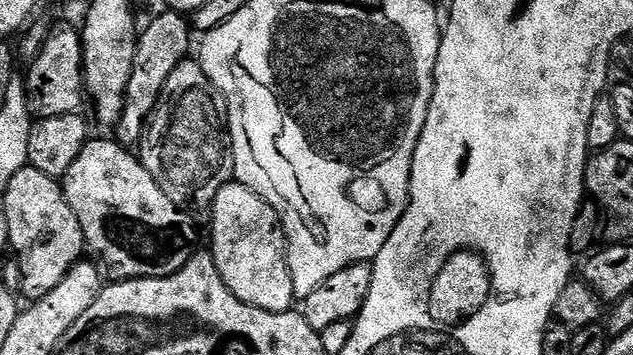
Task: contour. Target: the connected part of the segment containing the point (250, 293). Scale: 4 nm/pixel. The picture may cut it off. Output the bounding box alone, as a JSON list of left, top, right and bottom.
[209,181,296,311]

